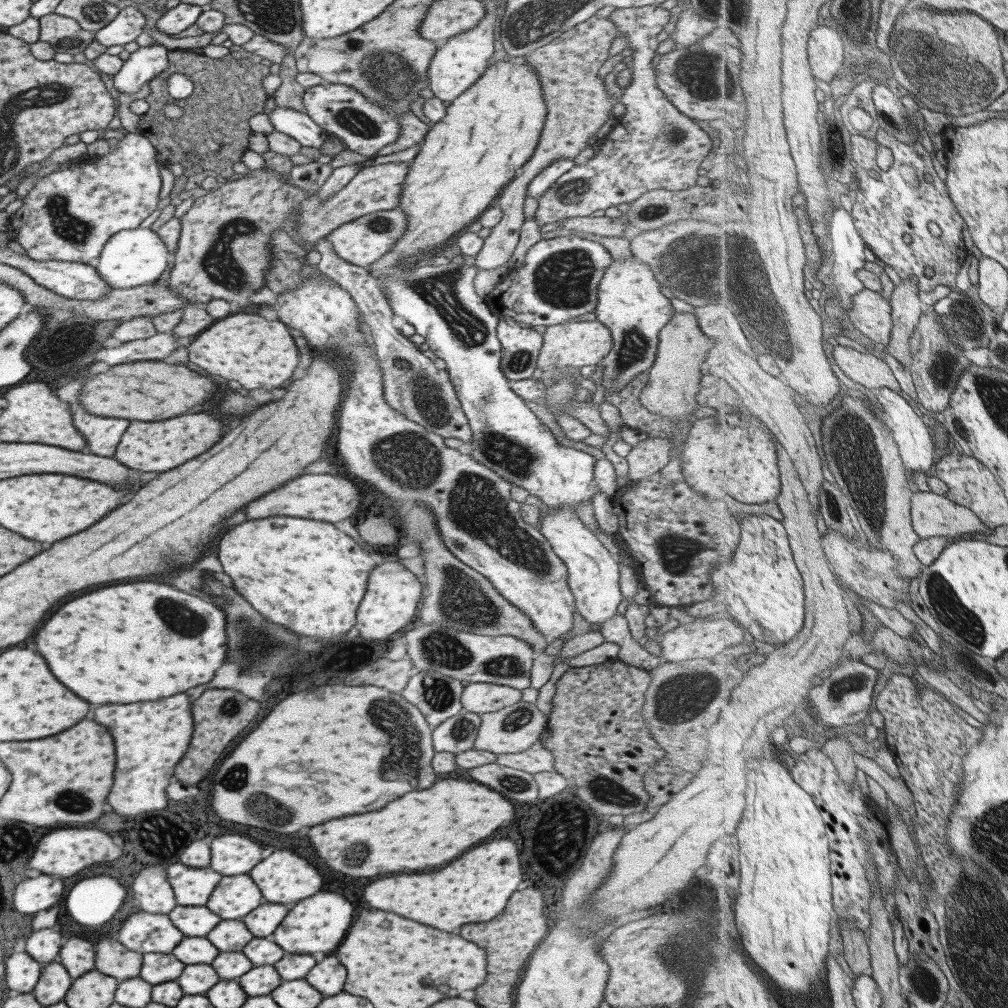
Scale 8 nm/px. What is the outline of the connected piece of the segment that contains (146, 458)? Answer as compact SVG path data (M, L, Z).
M186 414L164 422L130 422L122 442L118 444L116 460L142 472L166 472L212 448L220 440L222 430L222 420L212 414Z

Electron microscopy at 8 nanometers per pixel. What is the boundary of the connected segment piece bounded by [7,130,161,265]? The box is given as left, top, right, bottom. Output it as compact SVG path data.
M141 130L140 132L124 135L122 140L118 142L118 146L116 146L114 150L111 150L110 154L106 154L106 156L92 157L90 160L76 162L71 166L64 165L55 172L38 179L36 184L34 184L34 187L28 192L24 199L22 199L22 206L9 216L7 235L10 239L18 242L18 244L20 244L20 246L22 246L22 248L27 252L27 256L34 260L39 260L40 262L60 260L88 265L93 264L96 262L98 255L101 253L106 242L110 240L111 236L114 236L114 234L119 233L121 230L132 230L138 228L140 223L143 220L146 220L146 218L156 210L161 187L161 176L158 163L156 162L156 154L157 151L154 146L151 144L149 138L142 134Z

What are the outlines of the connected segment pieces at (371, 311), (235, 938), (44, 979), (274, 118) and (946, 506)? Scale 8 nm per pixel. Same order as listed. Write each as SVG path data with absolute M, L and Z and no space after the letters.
M327 236L318 241L316 250L322 259L317 266L319 272L335 281L343 290L350 293L359 309L362 322L368 324L372 336L373 350L382 373L385 401L408 420L423 426L428 432L442 438L460 438L466 444L471 441L467 416L462 410L447 369L438 369L434 361L426 357L417 346L408 340L400 330L392 325L393 310L386 294L381 289L367 267L356 267L342 260L327 240Z
M221 920L208 934L207 939L219 952L240 952L255 937L243 920Z
M58 960L43 967L33 994L42 1007L58 1004L66 997L73 979Z
M276 105L268 118L274 130L296 138L301 147L312 147L319 150L321 155L325 155L327 134L308 116L308 113Z
M934 492L915 494L912 518L916 532L923 539L935 536L959 538L962 534L972 533L988 535L994 531L970 507Z

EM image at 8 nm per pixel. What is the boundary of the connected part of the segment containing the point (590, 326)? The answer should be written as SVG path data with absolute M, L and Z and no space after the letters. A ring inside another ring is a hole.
M570 321L546 327L543 345L539 350L538 368L550 373L571 368L579 370L582 366L597 365L610 352L613 340L611 332L600 321Z

